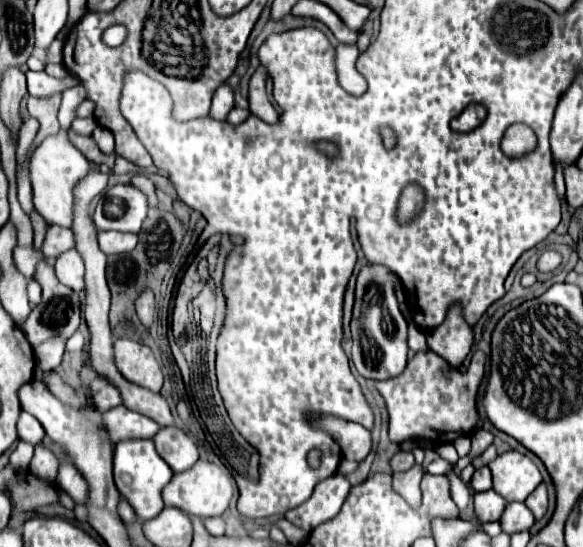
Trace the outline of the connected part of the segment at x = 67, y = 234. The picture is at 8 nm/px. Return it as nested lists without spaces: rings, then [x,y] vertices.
[[[50,224],[48,230],[46,230],[46,236],[44,236],[44,256],[48,260],[56,258],[56,254],[62,254],[64,250],[70,250],[74,248],[74,234],[70,228],[62,228],[62,226],[56,226],[56,224]]]

